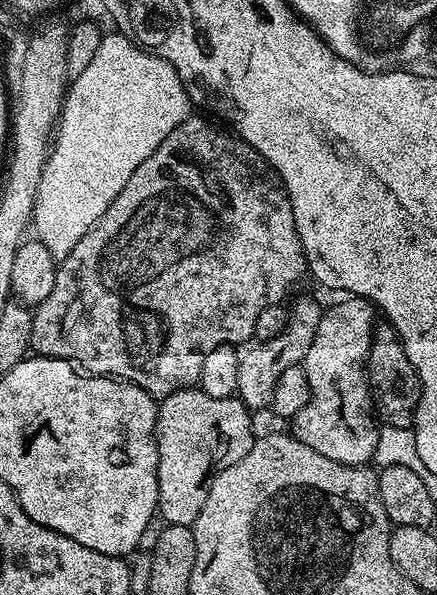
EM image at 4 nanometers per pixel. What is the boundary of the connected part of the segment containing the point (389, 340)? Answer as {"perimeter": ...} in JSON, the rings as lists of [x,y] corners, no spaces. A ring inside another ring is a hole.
{"perimeter":[[[380,323],[371,337],[366,374],[373,408],[381,417],[382,423],[393,427],[412,427],[415,423],[415,408],[419,404],[419,375],[409,362],[403,344],[390,323]]]}

